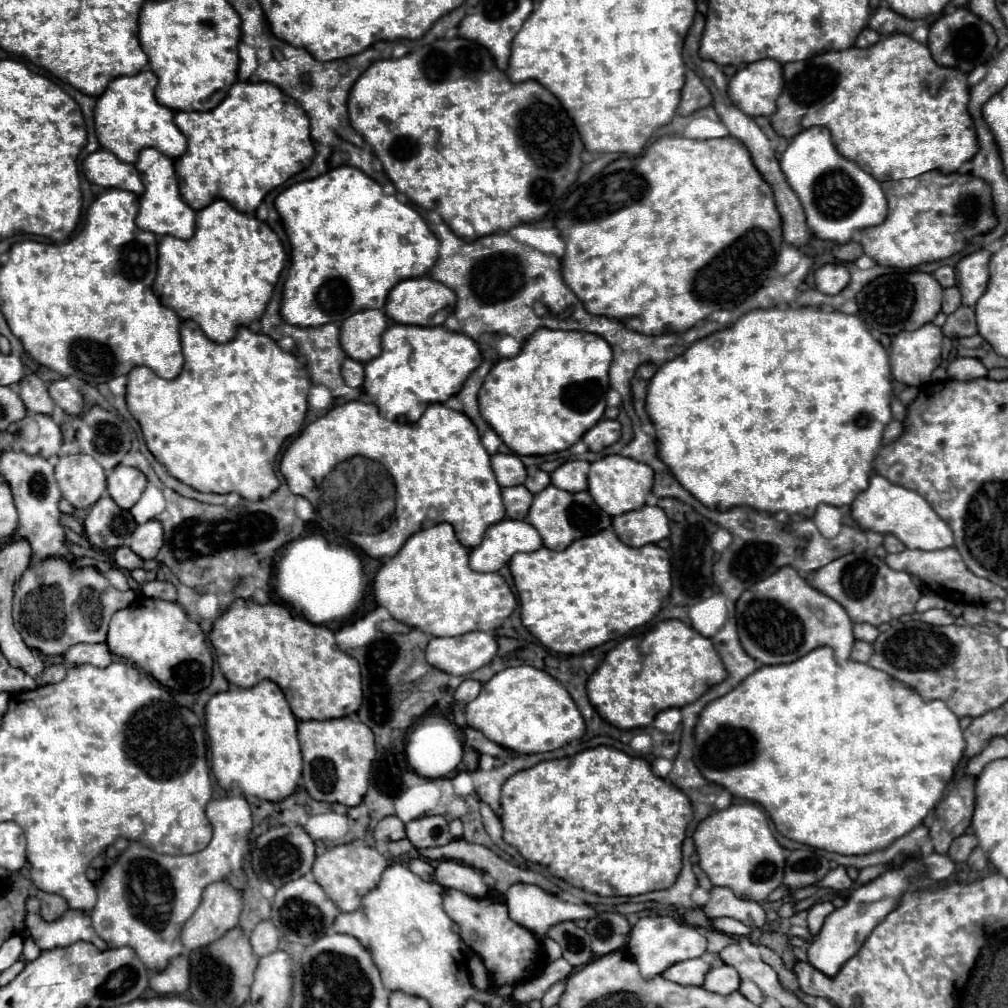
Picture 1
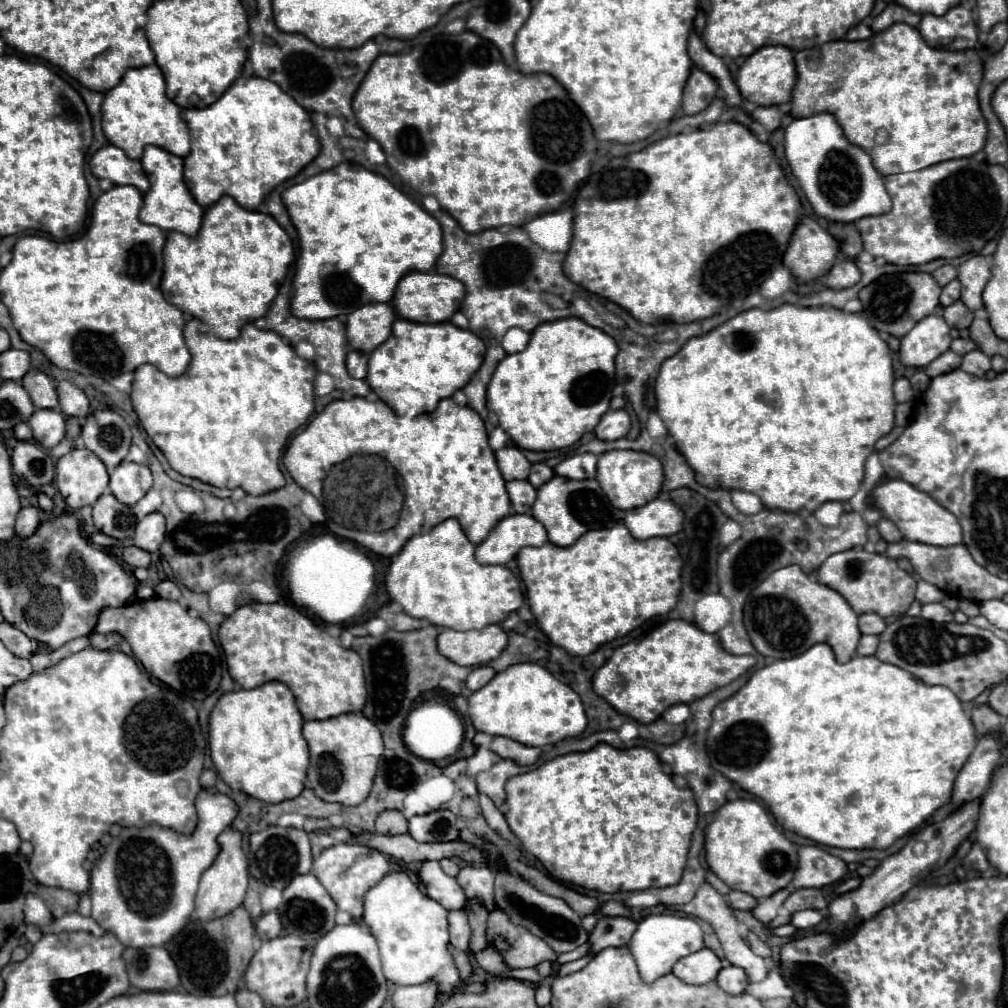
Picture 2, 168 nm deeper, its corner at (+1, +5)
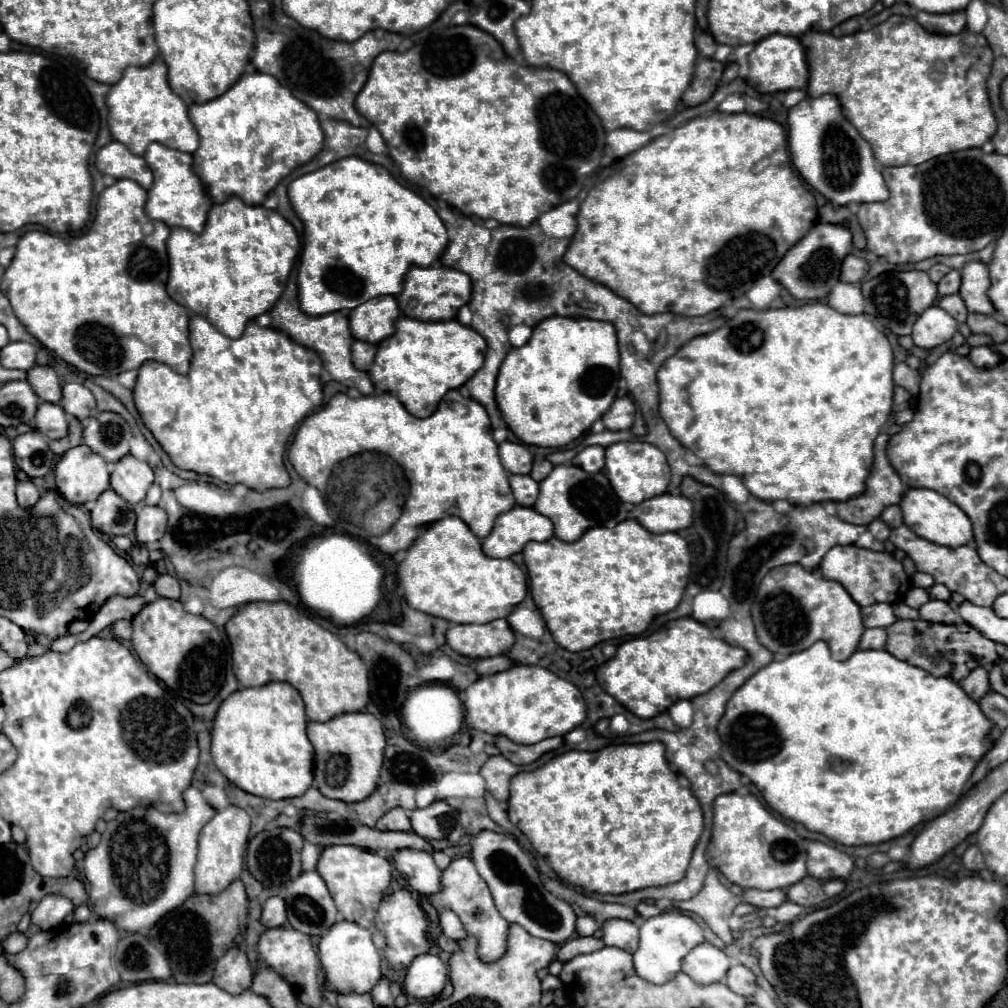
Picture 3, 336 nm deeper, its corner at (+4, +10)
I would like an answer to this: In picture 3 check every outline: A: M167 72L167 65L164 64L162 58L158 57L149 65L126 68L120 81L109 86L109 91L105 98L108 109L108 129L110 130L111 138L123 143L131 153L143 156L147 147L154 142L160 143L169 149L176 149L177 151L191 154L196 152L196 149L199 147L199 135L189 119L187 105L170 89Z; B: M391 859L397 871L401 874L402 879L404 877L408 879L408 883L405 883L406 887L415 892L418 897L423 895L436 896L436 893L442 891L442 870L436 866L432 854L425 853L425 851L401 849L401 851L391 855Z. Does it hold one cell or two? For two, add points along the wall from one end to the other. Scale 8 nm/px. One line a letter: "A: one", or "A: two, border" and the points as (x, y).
A: one
B: one

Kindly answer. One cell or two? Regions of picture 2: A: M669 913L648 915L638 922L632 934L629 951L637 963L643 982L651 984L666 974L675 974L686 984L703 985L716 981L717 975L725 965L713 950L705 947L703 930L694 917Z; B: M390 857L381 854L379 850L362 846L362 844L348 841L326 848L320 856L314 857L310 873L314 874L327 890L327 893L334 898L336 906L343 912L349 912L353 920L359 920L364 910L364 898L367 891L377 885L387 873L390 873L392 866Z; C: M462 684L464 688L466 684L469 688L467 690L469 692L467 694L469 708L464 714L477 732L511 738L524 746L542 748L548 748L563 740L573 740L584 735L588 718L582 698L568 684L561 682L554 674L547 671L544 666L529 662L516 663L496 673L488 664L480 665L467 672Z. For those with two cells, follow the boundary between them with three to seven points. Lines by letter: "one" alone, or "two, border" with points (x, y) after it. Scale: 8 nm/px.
A: two, border (704, 947), (681, 957), (672, 966), (672, 972)
B: one
C: two, border (496, 673), (478, 689), (469, 693)

